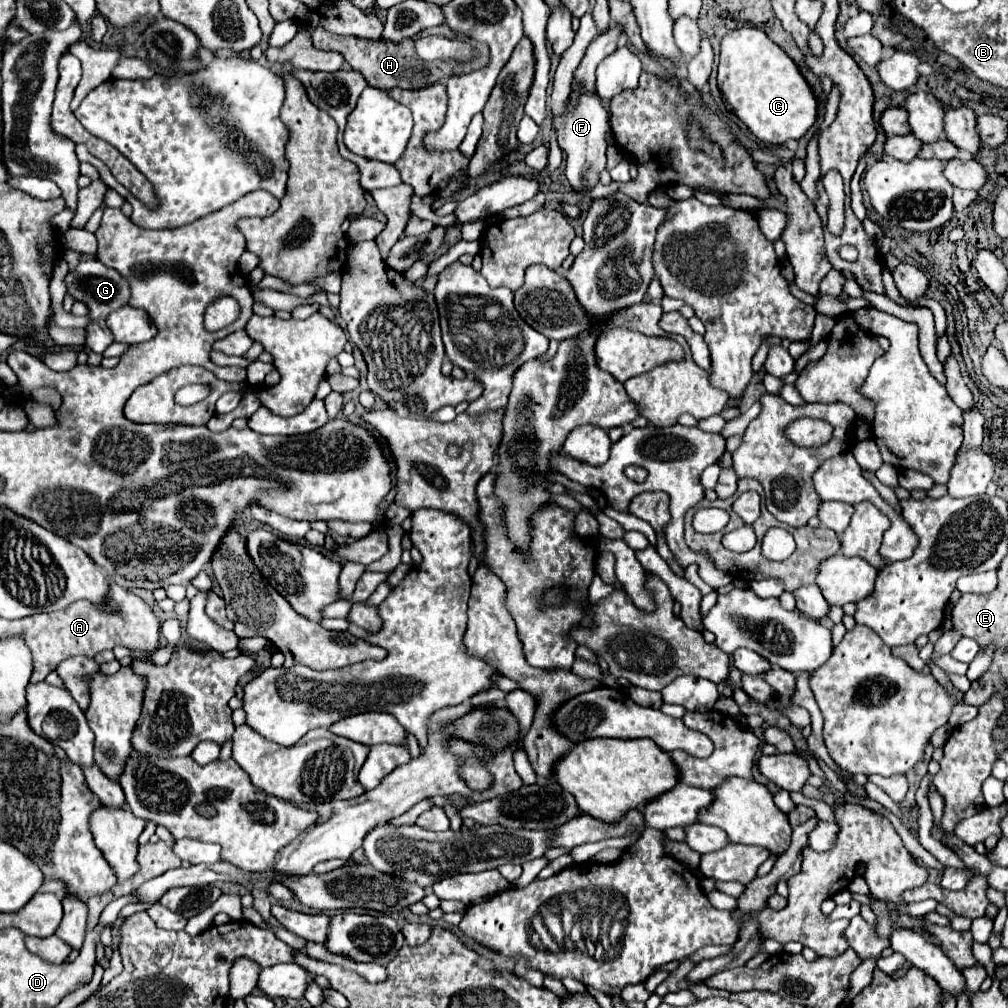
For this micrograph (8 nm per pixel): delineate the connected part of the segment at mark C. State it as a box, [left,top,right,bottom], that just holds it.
[718,27,818,145]

